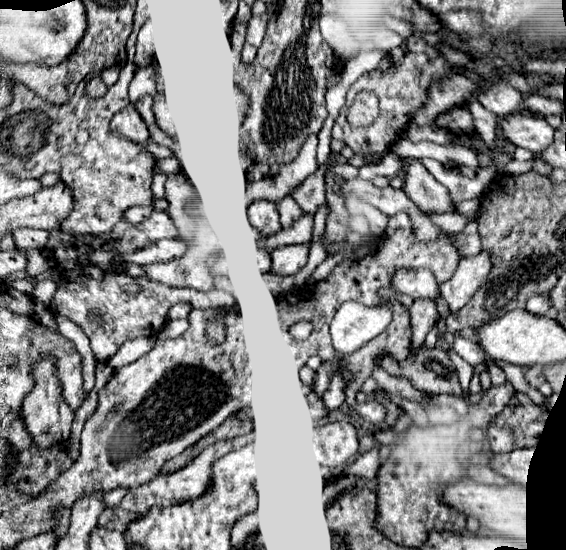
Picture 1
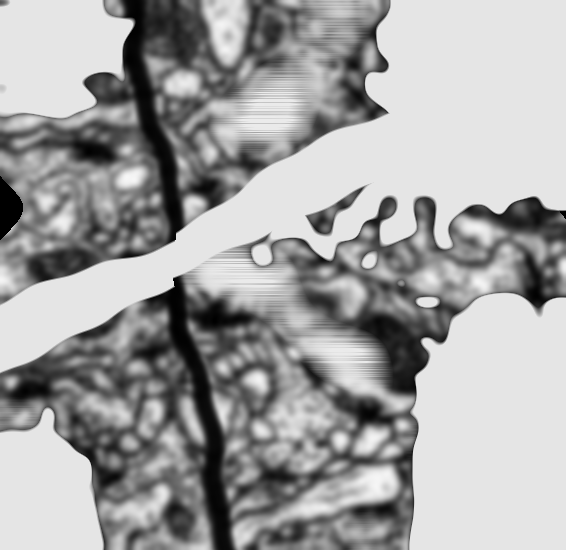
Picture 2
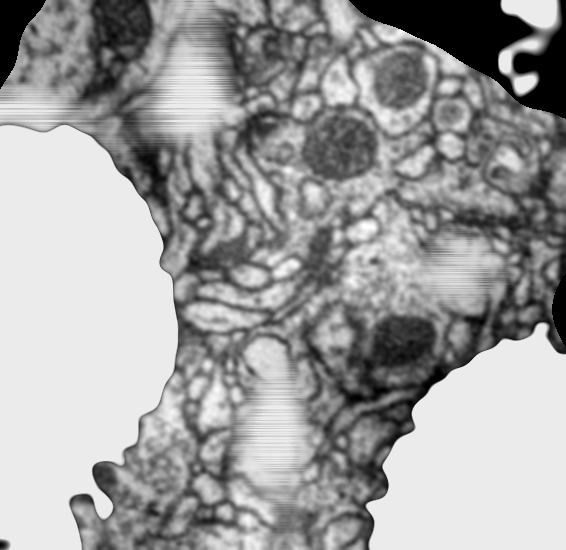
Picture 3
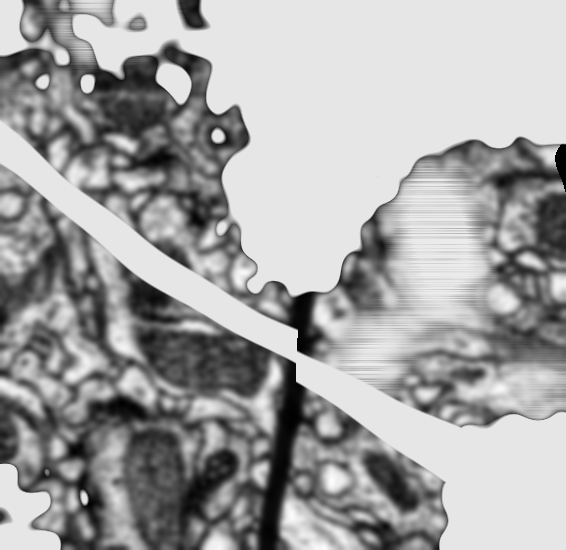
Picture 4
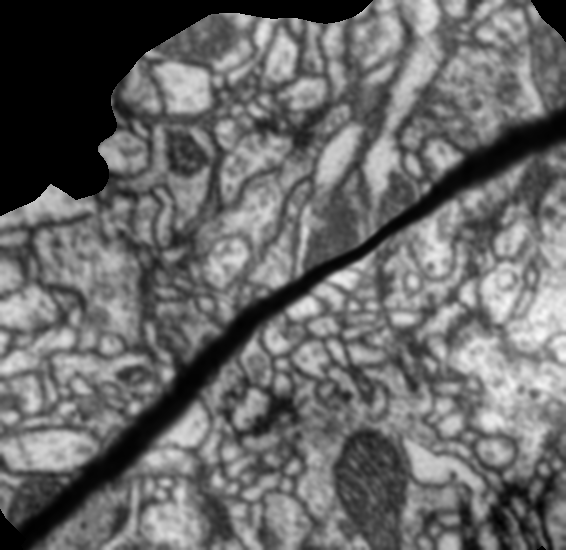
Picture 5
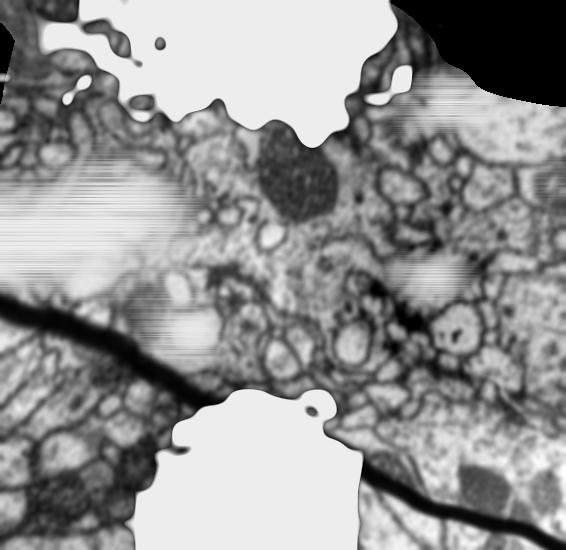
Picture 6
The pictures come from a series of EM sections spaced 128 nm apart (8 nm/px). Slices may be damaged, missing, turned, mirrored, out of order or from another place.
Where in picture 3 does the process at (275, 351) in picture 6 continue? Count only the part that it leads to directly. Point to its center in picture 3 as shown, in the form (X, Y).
(251, 277)

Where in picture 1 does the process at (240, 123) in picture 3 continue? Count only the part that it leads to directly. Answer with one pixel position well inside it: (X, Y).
(408, 491)

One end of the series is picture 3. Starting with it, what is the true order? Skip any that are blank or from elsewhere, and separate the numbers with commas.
3, 6, 5, 1, 2, 4

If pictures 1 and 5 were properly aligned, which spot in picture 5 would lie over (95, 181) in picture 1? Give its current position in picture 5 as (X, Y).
(489, 390)

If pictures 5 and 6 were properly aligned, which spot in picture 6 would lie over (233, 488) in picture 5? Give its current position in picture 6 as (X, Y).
(195, 216)

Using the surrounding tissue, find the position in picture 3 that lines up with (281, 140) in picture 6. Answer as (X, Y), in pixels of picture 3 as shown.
(439, 335)

